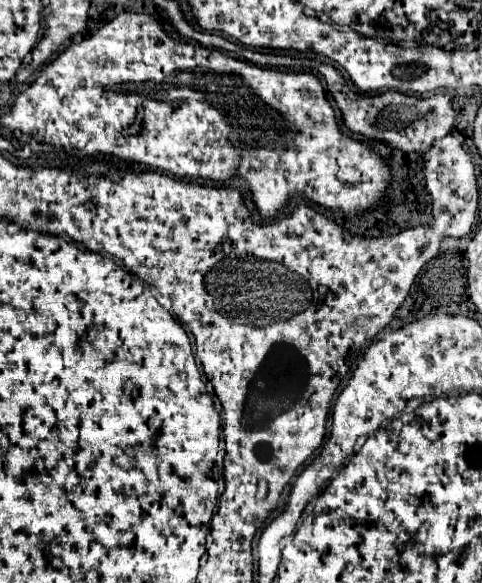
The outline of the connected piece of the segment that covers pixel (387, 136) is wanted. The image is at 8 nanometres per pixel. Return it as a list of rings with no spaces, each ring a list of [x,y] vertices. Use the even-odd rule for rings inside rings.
[[[308,60],[304,66],[320,72],[326,78],[328,92],[332,94],[332,98],[336,100],[336,106],[342,112],[344,126],[352,134],[358,134],[366,140],[378,140],[390,148],[420,154],[432,146],[432,140],[444,138],[454,124],[456,112],[452,108],[452,98],[448,94],[434,94],[428,98],[416,98],[416,96],[406,96],[400,92],[386,92],[376,98],[364,98],[348,88],[346,80],[342,78],[342,74],[334,66],[322,64],[316,60]]]

